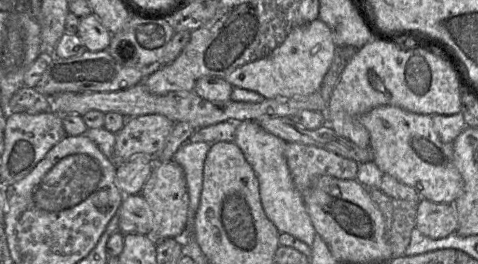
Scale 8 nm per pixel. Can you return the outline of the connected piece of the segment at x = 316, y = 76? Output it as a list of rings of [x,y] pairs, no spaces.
[[[317,18],[295,27],[267,56],[236,68],[224,79],[233,87],[255,91],[265,99],[306,96],[320,87],[332,63],[335,47],[330,28]]]

